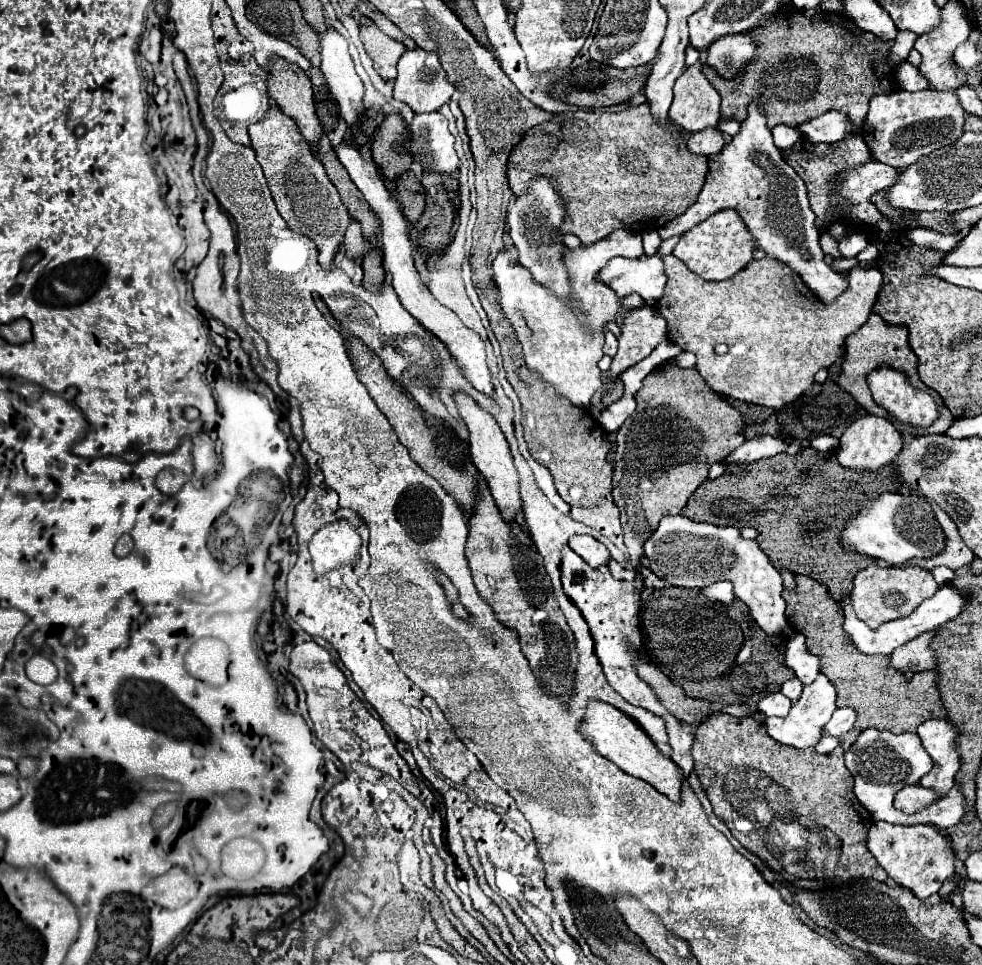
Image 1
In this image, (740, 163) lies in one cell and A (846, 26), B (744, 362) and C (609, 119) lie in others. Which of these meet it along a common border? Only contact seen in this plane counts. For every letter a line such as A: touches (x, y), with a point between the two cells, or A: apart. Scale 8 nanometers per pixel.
A: touches (760, 108)
B: touches (806, 283)
C: touches (695, 200)

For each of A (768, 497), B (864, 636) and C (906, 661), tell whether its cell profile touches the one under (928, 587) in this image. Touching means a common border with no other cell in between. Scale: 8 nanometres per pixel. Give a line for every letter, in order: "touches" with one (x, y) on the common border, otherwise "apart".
A: touches (857, 572)
B: touches (889, 620)
C: apart

